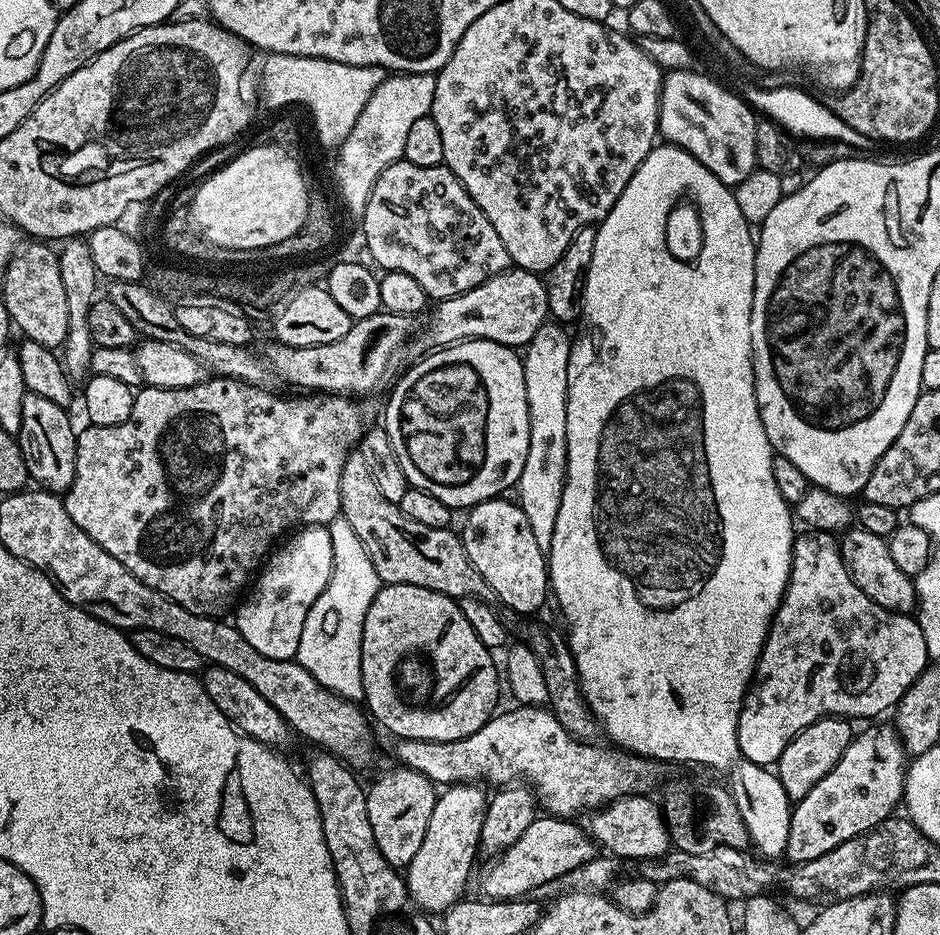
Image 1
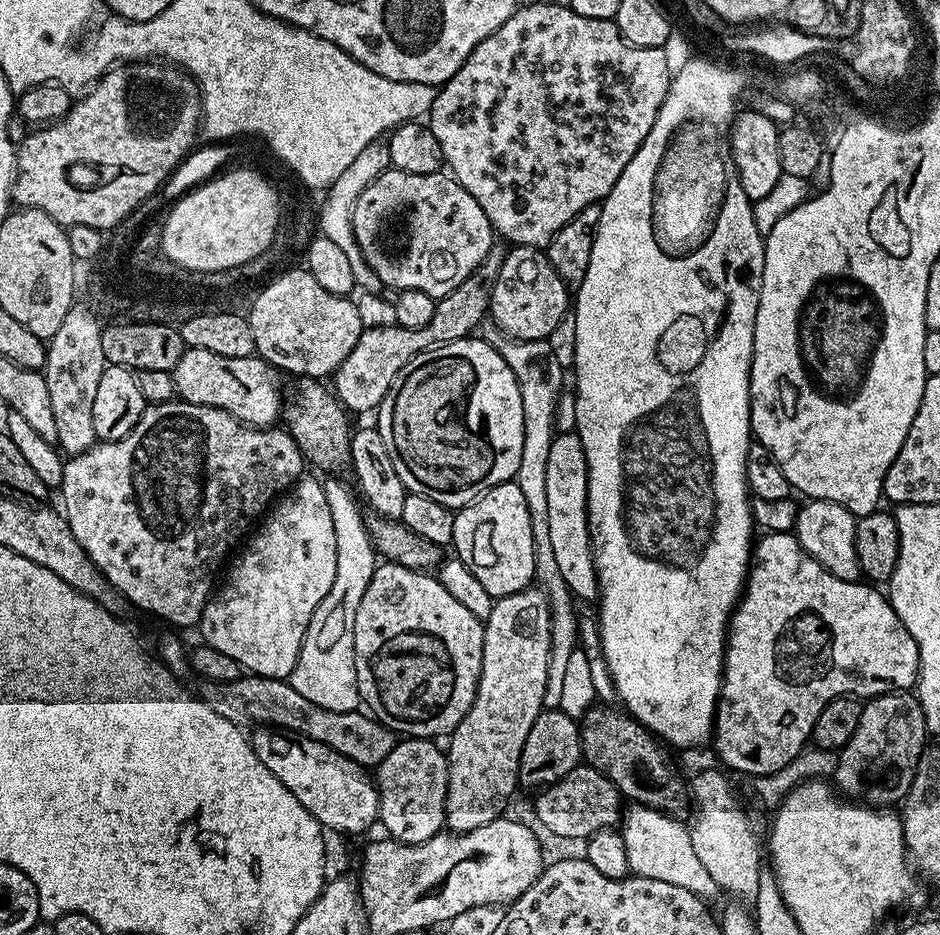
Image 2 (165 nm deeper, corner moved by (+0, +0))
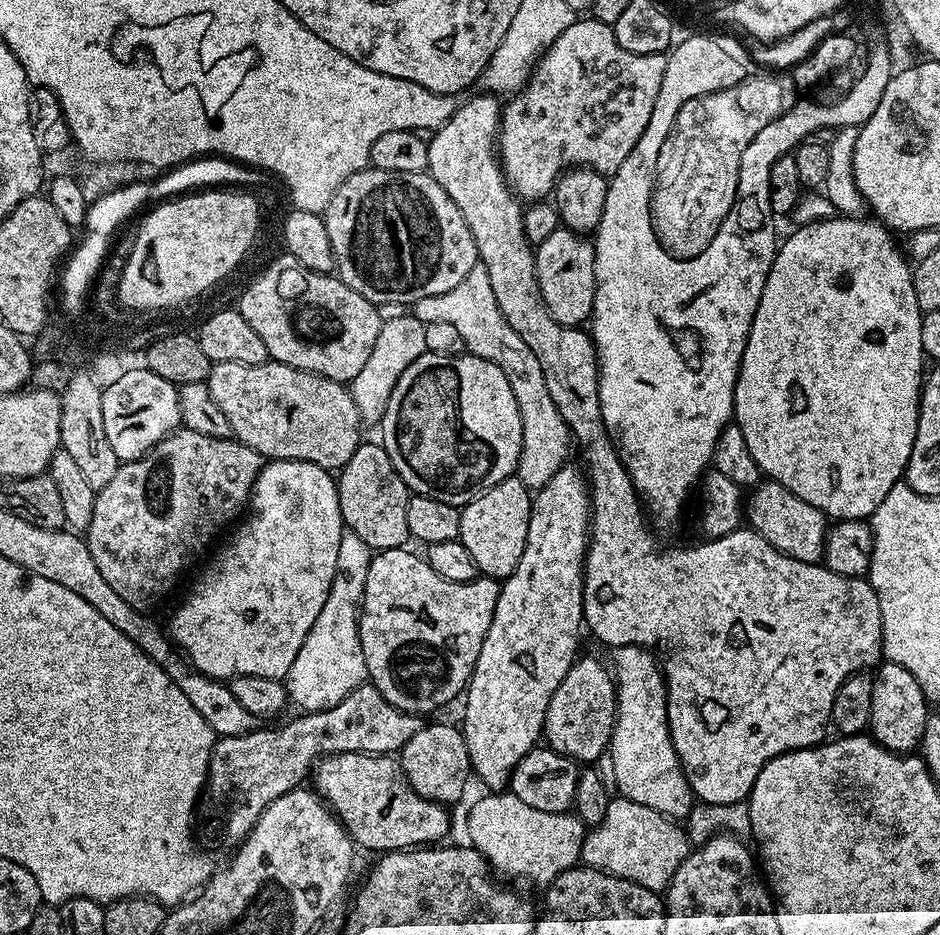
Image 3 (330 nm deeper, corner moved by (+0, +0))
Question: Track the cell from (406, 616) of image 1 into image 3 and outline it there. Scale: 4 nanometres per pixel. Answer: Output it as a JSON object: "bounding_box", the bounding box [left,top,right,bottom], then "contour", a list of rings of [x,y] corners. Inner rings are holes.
{"bounding_box":[360,547,501,717],"contour":[[[407,547],[377,551],[366,574],[360,621],[360,645],[368,667],[367,679],[390,702],[392,708],[411,716],[427,717],[427,712],[444,708],[468,687],[478,662],[482,642],[494,618],[501,581],[481,575],[470,582],[450,582],[428,565],[423,555],[415,556]]]}

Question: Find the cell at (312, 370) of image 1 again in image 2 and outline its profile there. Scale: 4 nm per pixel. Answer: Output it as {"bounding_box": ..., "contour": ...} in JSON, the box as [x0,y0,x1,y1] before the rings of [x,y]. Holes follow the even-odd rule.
{"bounding_box":[334,242,509,413],"contour":[[[493,242],[486,258],[469,274],[450,294],[439,297],[436,301],[434,318],[421,328],[402,328],[396,324],[384,328],[365,328],[358,338],[358,346],[350,350],[346,362],[336,369],[334,395],[349,413],[368,412],[379,409],[386,398],[394,378],[420,352],[437,348],[450,342],[469,339],[476,327],[479,329],[489,315],[490,294],[494,290],[494,282],[498,278],[498,270],[502,270],[502,262],[506,262],[509,245],[504,242]]]}

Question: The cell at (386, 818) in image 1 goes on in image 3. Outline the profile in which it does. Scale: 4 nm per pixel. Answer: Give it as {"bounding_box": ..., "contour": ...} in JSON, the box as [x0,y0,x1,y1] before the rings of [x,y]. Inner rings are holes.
{"bounding_box":[398,723,473,806],"contour":[[[425,723],[418,734],[414,734],[414,738],[400,749],[398,763],[418,795],[445,806],[453,806],[463,798],[468,788],[468,776],[470,780],[473,775],[463,731],[452,724]]]}

